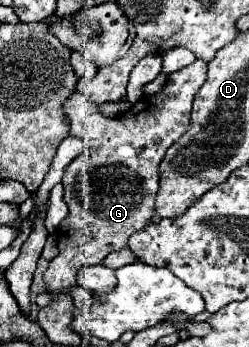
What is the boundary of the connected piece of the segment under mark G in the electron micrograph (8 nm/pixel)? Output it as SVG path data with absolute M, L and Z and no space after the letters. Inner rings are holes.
M196 60L194 64L170 74L160 92L152 96L142 96L130 110L120 116L106 118L98 112L98 106L88 102L80 92L74 92L66 102L66 114L70 118L70 134L78 136L86 144L86 152L74 158L64 172L64 202L68 204L68 216L60 222L54 232L58 244L58 256L50 260L48 270L44 272L46 288L58 292L62 288L72 288L76 284L78 268L92 266L102 262L110 252L126 248L132 232L142 230L150 224L154 212L154 200L158 192L158 164L162 162L166 150L188 130L192 100L200 86L206 80L206 62Z

